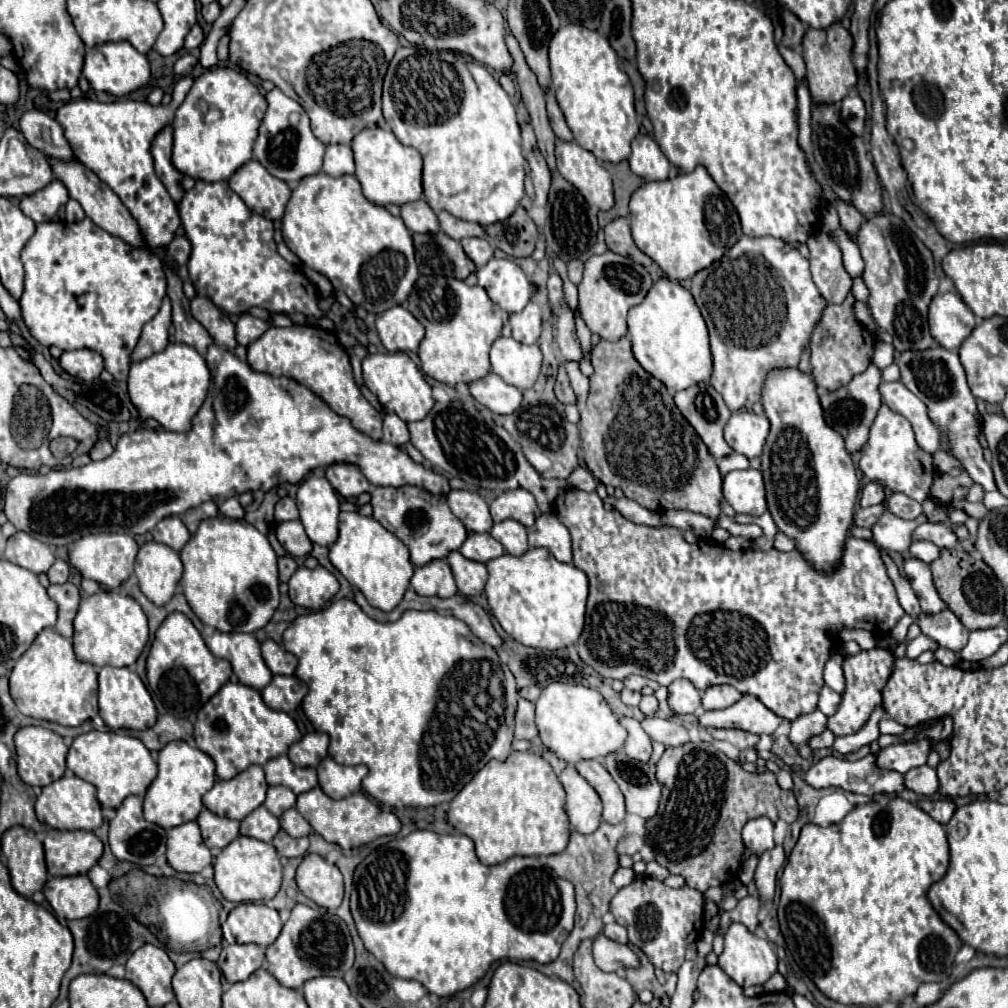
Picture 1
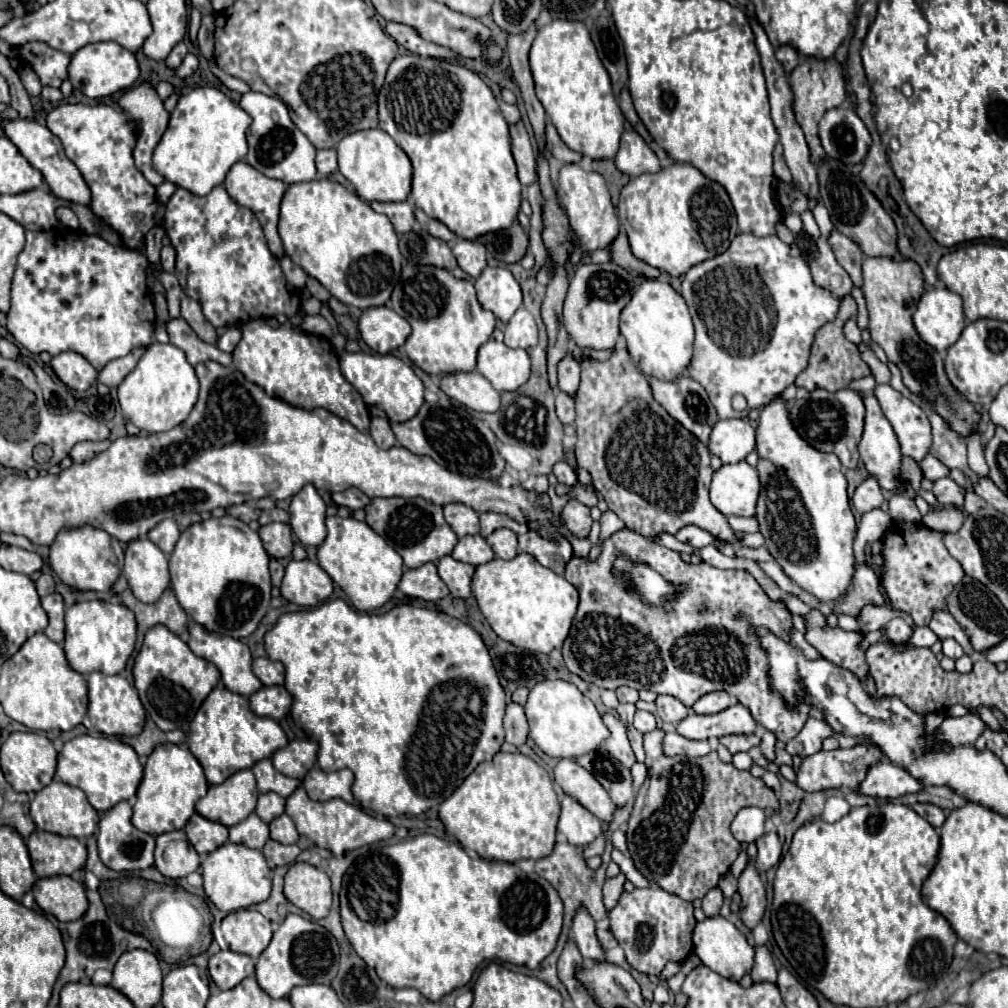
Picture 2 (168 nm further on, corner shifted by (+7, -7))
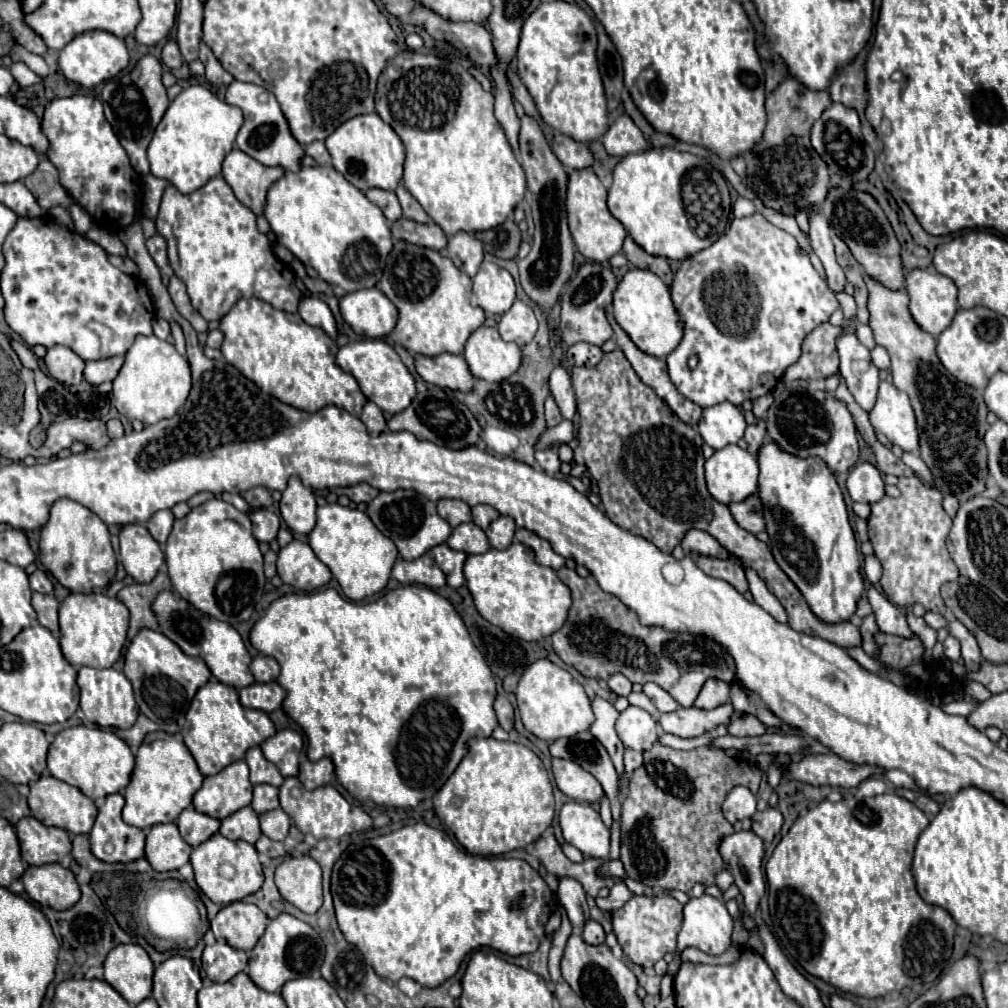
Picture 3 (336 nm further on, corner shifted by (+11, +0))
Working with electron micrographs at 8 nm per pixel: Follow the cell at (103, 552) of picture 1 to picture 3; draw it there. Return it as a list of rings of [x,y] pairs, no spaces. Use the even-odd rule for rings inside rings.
[[[58,499],[50,509],[50,519],[40,533],[40,561],[74,593],[90,593],[98,587],[106,587],[116,573],[116,555],[106,523],[70,499]]]

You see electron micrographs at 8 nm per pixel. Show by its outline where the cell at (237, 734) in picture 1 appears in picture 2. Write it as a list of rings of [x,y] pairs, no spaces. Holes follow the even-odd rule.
[[[216,686],[198,708],[186,740],[190,752],[200,760],[210,784],[222,784],[234,772],[252,768],[258,760],[270,758],[276,750],[288,744],[288,738],[276,720],[256,716],[248,706],[248,698],[234,694],[224,686]]]

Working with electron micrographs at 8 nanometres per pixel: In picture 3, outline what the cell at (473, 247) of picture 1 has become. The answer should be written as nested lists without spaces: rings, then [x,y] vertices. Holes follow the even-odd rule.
[[[466,231],[452,235],[448,241],[448,257],[454,261],[454,265],[458,269],[468,273],[470,277],[474,277],[478,273],[478,267],[482,263],[482,255],[484,255],[482,243]]]

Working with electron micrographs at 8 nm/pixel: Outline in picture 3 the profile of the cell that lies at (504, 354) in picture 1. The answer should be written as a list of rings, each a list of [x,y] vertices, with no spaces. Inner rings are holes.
[[[480,327],[470,335],[464,347],[464,359],[474,377],[504,381],[520,367],[522,351],[516,343],[506,343],[496,329]]]

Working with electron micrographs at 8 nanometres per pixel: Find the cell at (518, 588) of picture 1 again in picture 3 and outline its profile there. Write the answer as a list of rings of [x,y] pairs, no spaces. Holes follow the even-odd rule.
[[[518,541],[504,551],[490,549],[482,555],[470,555],[464,563],[464,577],[478,613],[516,639],[540,641],[550,637],[568,617],[572,603],[570,589],[560,581],[554,569],[538,565],[532,549]]]

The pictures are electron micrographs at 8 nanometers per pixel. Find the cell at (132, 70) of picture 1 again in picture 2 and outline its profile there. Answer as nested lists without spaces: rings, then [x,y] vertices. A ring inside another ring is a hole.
[[[116,42],[86,44],[84,48],[72,54],[72,60],[68,64],[68,80],[76,90],[84,92],[90,98],[102,98],[124,90],[136,82],[138,74],[140,72],[138,72],[136,56]]]

